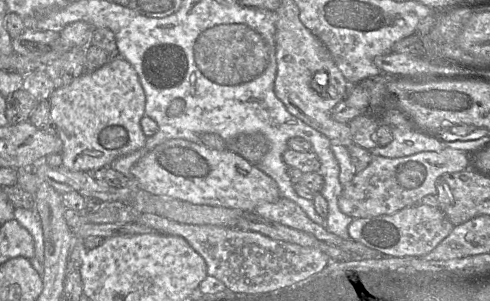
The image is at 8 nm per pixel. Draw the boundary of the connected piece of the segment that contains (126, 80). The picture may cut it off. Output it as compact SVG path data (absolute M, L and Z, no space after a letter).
M120 56L91 73L84 72L69 85L55 89L48 101L51 118L63 144L62 166L70 171L90 172L108 167L115 159L142 148L146 143L147 136L140 126L145 115L145 92L133 66Z

